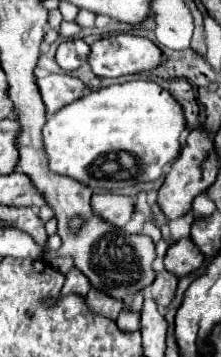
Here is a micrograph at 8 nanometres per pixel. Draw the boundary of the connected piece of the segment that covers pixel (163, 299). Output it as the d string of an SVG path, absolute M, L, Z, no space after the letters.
M161 270L161 272L157 272L149 290L153 294L153 300L159 306L169 306L173 296L175 296L175 290L177 290L177 276L167 272L167 270Z

